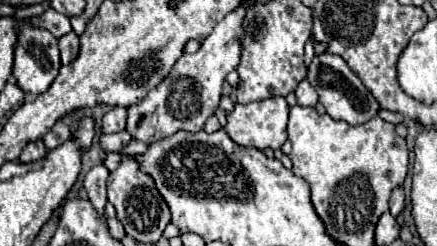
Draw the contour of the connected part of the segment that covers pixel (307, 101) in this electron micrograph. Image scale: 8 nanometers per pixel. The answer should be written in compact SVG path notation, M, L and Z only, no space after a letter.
M302 80L296 88L296 98L298 98L298 104L300 106L316 106L318 102L318 96L316 96L316 90L312 88L312 84L308 80Z

